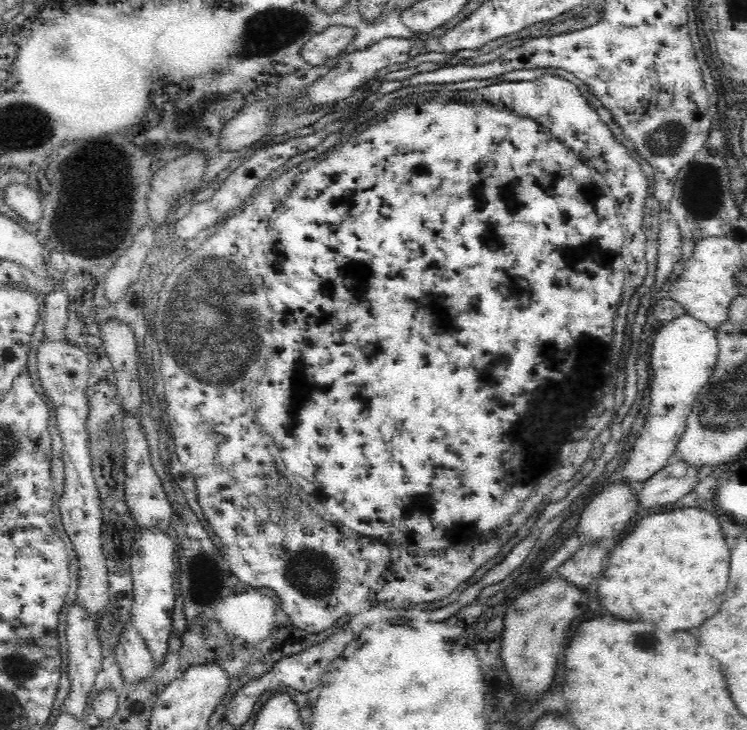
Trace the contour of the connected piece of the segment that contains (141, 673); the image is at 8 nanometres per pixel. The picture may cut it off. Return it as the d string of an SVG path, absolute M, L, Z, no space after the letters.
M128 622L122 629L116 648L116 661L124 681L137 683L148 678L156 668L152 653L142 635Z

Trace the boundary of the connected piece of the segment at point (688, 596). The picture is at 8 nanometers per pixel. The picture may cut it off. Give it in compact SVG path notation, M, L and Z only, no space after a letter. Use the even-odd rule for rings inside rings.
M682 506L682 508L676 508L671 510L668 513L658 513L648 515L642 520L638 521L634 525L634 530L614 548L614 552L610 554L610 558L608 558L608 568L604 570L604 574L602 574L602 578L598 578L598 598L600 598L600 602L602 605L602 609L608 610L609 614L604 616L614 616L614 618L618 618L618 620L622 620L622 622L632 622L632 620L637 620L632 622L632 624L638 624L638 628L644 628L644 633L653 633L656 629L656 624L660 621L660 628L664 630L664 632L670 632L670 630L690 630L690 628L698 628L704 620L708 620L710 616L714 616L718 610L720 610L720 604L724 602L724 592L726 592L726 582L728 582L728 560L730 560L730 548L726 546L726 542L724 542L724 536L722 536L722 530L720 530L720 524L718 524L718 520L710 514L710 512L706 512L706 510L700 510L700 508L692 508L692 506ZM670 518L674 518L674 520L678 520L678 524L674 522L670 522ZM648 606L654 610L654 614L656 612L660 612L660 616L662 616L662 620L640 620L640 614L646 614L646 610L648 610Z

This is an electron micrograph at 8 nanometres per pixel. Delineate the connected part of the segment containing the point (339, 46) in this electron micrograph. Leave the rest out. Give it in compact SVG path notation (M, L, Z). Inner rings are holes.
M332 25L324 32L314 35L304 42L300 55L306 63L323 65L329 58L334 58L347 49L354 40L354 28Z

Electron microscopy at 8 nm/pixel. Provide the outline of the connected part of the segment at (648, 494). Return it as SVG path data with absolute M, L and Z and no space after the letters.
M670 462L639 486L637 502L642 508L672 504L692 492L702 479L690 465Z

